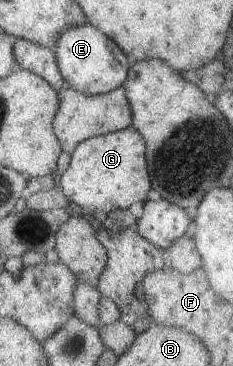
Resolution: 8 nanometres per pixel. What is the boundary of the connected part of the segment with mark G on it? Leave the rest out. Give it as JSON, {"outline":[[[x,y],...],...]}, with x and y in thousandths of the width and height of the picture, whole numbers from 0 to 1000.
{"outline":[[[571,344],[511,358],[468,361],[442,369],[399,372],[348,385],[300,418],[288,462],[240,478],[240,508],[275,527],[292,549],[313,549],[382,585],[433,571],[451,582],[476,574],[545,574],[562,555],[618,555],[622,533],[652,511],[627,454],[627,396],[614,372]]]}

